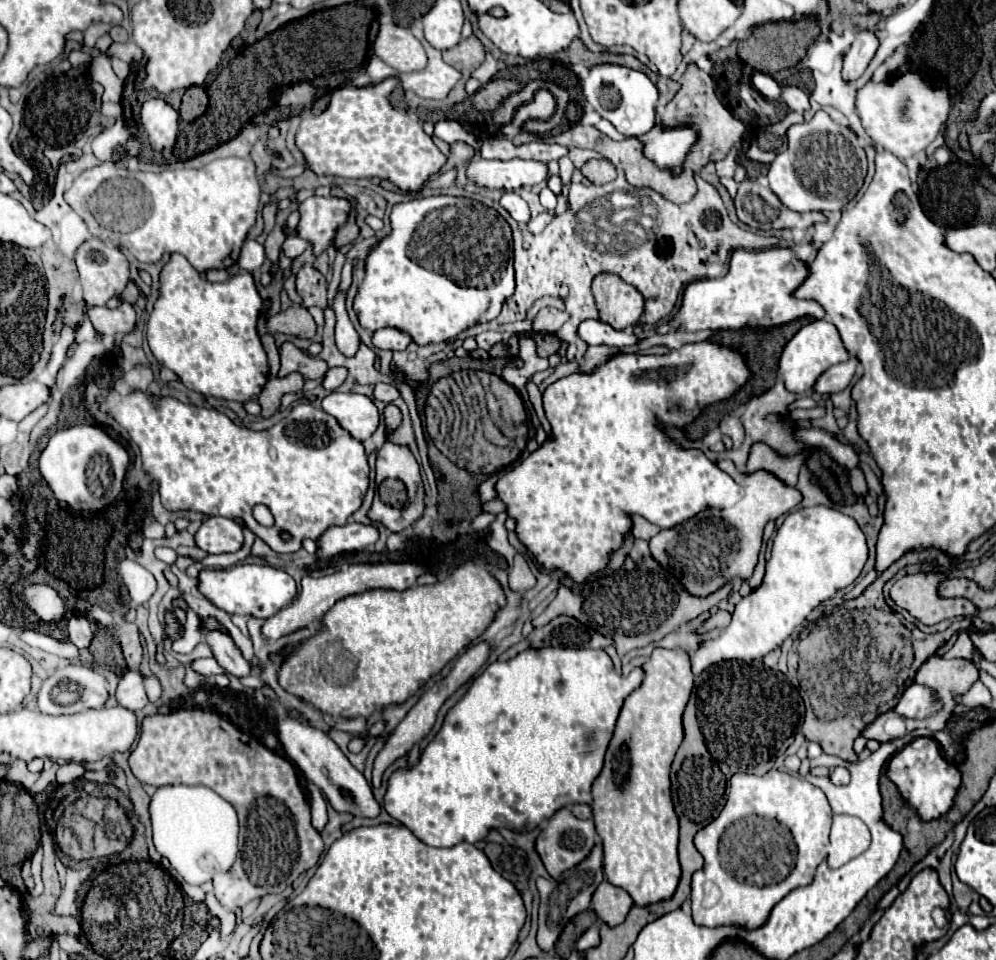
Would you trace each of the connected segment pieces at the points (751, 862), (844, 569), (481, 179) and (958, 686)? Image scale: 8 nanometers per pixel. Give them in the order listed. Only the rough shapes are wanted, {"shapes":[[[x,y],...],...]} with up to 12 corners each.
{"shapes":[[[733,775],[693,921],[755,929],[829,853],[819,787]],[[823,505],[791,511],[763,583],[693,673],[775,651],[861,575],[867,541]],[[471,161],[467,179],[517,191],[547,179],[537,161]],[[929,657],[915,679],[943,709],[919,727],[945,729],[955,703],[979,679],[975,663]]]}

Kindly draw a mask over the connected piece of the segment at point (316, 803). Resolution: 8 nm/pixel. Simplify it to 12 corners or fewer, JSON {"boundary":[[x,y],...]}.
{"boundary":[[311,783],[311,823],[321,833],[327,825],[327,801]]}

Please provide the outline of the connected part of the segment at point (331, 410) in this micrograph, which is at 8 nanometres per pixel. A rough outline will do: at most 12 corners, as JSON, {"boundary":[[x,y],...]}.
{"boundary":[[333,391],[323,409],[359,441],[381,423],[373,399]]}

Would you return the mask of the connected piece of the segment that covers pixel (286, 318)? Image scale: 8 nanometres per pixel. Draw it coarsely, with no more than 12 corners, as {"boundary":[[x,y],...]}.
{"boundary":[[305,307],[261,315],[257,331],[313,339],[315,321]]}

